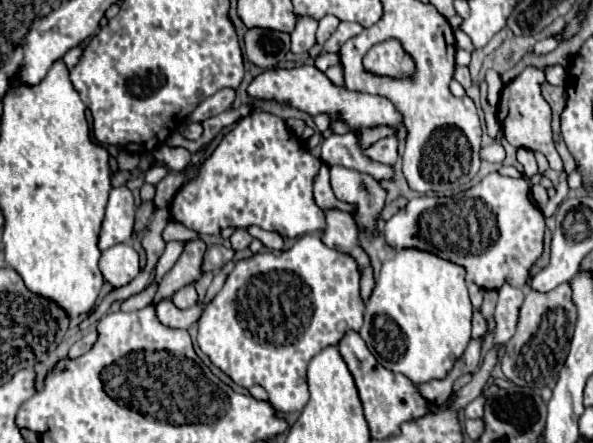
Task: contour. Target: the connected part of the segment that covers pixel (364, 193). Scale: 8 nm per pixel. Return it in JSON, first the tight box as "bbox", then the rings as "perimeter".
{"bbox":[330,166,386,236],"perimeter":[[[332,166],[330,168],[330,184],[334,196],[340,202],[348,202],[356,206],[352,218],[356,220],[358,228],[368,236],[378,236],[378,220],[386,204],[386,190],[382,184],[366,172],[352,170],[346,166]]]}

